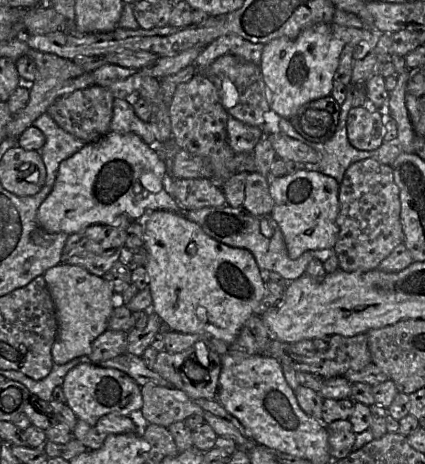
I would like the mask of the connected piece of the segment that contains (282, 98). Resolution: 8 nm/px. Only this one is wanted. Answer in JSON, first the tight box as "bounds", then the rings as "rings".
{"bounds":[260,24,375,120],"rings":[[[322,24],[304,30],[293,40],[277,38],[265,44],[260,69],[270,109],[289,120],[302,105],[331,95],[345,45],[356,46],[361,41],[371,43],[375,37],[370,29]]]}

